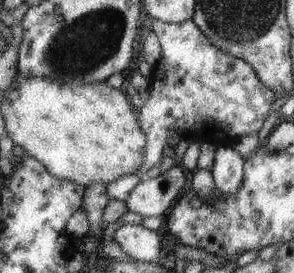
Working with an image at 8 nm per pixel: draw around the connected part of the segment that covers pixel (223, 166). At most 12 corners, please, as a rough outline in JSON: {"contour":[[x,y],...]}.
{"contour":[[217,147],[212,170],[222,194],[244,186],[245,161]]}

